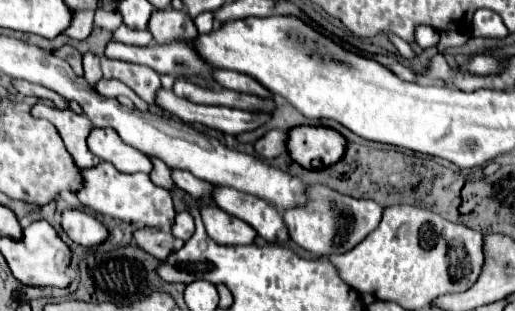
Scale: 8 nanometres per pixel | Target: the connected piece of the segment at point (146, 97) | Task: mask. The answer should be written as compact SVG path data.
M101 57L101 69L103 69L103 77L117 79L127 87L131 87L149 105L155 103L155 95L161 89L161 81L153 69L125 61L115 61L109 57Z

